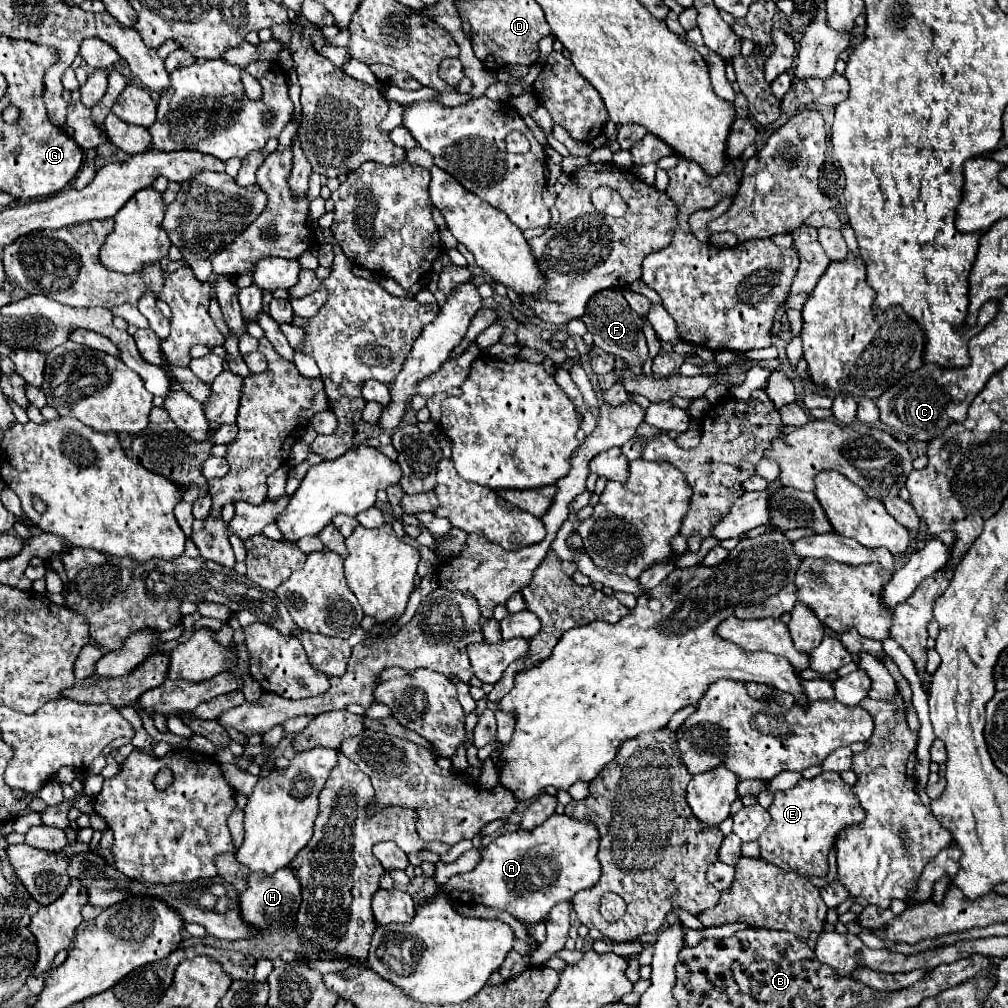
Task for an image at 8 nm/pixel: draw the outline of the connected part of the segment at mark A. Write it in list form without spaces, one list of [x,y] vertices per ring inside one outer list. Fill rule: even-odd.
[[[553,814],[549,820],[545,820],[541,826],[533,830],[515,830],[501,834],[499,838],[491,840],[489,846],[481,848],[481,862],[465,874],[449,878],[447,884],[443,884],[443,890],[459,898],[461,894],[471,894],[471,896],[481,896],[483,906],[491,906],[497,910],[505,910],[511,916],[515,916],[525,930],[537,922],[543,922],[549,914],[549,910],[557,902],[569,902],[573,894],[593,886],[599,876],[601,876],[601,866],[597,860],[597,844],[599,844],[599,834],[597,828],[591,822],[579,822],[569,816],[559,816]]]

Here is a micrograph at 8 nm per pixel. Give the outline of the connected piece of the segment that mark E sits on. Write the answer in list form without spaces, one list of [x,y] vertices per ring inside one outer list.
[[[821,772],[813,780],[799,780],[795,788],[787,792],[777,792],[773,804],[769,806],[771,824],[759,838],[761,858],[775,864],[781,870],[793,870],[801,876],[825,876],[827,874],[827,854],[833,846],[835,836],[865,818],[865,810],[853,796],[853,788],[847,786],[837,772]]]

